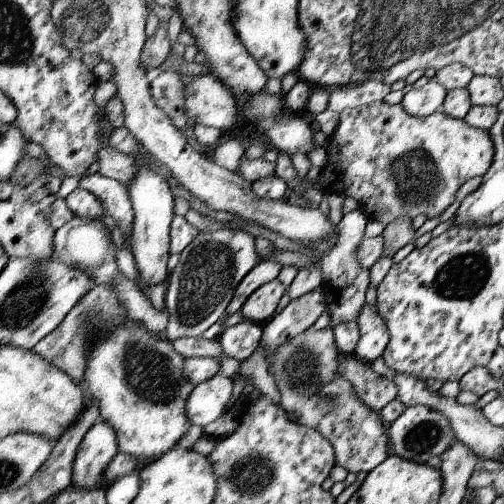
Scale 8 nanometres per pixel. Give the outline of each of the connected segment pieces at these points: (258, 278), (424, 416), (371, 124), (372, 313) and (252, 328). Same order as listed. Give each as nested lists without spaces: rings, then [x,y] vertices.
[[[274,260],[260,261],[238,284],[228,308],[226,308],[226,316],[230,316],[238,310],[241,310],[246,299],[263,284],[277,279],[282,264],[274,262]]]
[[[424,404],[406,407],[406,410],[387,427],[394,454],[404,460],[412,460],[416,464],[426,464],[430,458],[436,456],[441,458],[442,454],[454,444],[454,438],[457,438],[446,416]]]
[[[381,100],[369,102],[362,106],[356,106],[356,108],[344,109],[340,113],[338,126],[336,126],[336,130],[332,132],[332,136],[329,139],[330,146],[326,147],[326,167],[323,168],[326,172],[324,188],[335,191],[342,190],[345,194],[351,195],[358,202],[358,209],[364,213],[368,221],[376,220],[384,224],[384,226],[388,226],[388,224],[394,222],[394,220],[398,220],[398,218],[415,218],[418,214],[424,214],[428,220],[435,217],[438,218],[446,208],[454,203],[460,186],[470,180],[470,178],[474,178],[474,176],[484,176],[484,174],[488,172],[488,168],[492,166],[492,161],[494,160],[494,144],[492,144],[489,131],[468,126],[468,124],[464,122],[464,119],[452,118],[451,116],[445,115],[441,110],[433,112],[424,118],[410,116],[410,114],[402,108],[401,104],[390,106],[390,104],[384,104],[384,101]]]
[[[364,305],[364,308],[360,310],[357,325],[360,338],[358,346],[354,350],[354,356],[371,365],[376,359],[382,357],[388,342],[390,342],[388,327],[380,316],[379,307],[367,305]]]
[[[244,320],[226,328],[217,339],[223,353],[241,363],[258,348],[262,333],[263,325]]]

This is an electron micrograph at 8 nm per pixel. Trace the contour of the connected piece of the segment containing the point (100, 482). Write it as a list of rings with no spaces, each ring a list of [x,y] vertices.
[[[99,419],[84,435],[72,466],[71,484],[76,489],[106,487],[104,472],[118,454],[116,432]]]

